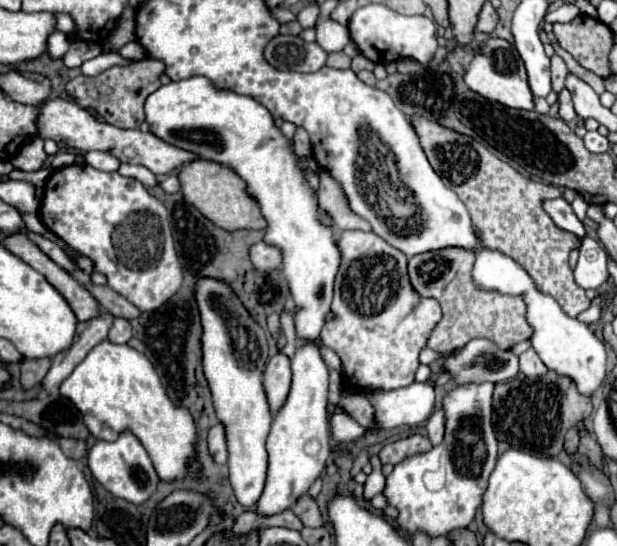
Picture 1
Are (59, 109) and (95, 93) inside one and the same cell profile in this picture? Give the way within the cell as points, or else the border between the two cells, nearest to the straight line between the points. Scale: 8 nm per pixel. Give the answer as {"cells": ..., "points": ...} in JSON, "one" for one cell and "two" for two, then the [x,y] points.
{"cells":"two","points":[[68,98],[76,102],[78,106],[81,106],[82,108],[91,111]]}

